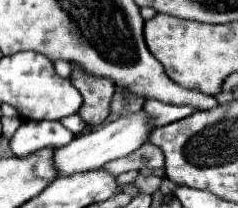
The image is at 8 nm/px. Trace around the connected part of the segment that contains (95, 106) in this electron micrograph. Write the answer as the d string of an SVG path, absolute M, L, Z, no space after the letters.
M72 64L70 82L74 82L74 86L80 90L84 100L82 110L78 110L80 118L88 126L100 126L110 114L110 98L114 92L114 84L106 78L98 78L98 76L90 76L88 72L82 72L78 64Z

